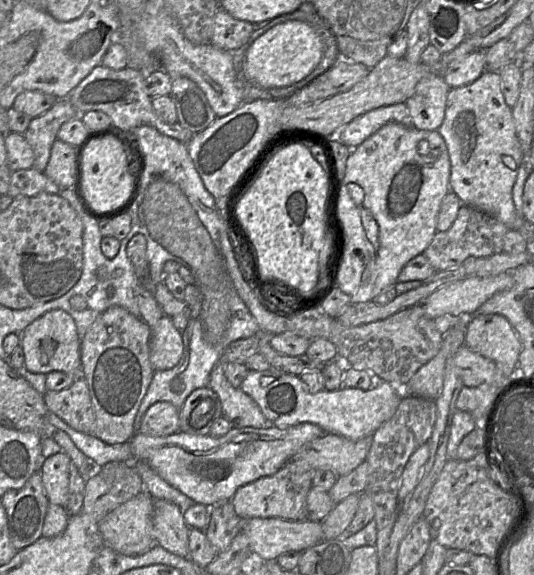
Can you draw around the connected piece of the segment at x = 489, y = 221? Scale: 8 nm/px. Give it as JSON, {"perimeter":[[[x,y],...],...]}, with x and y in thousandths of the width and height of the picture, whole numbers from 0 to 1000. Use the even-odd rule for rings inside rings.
{"perimeter":[[[867,355],[843,398],[816,403],[807,424],[790,442],[818,473],[839,470],[858,464],[880,447],[916,447],[942,438],[942,416],[951,400],[953,397],[925,376]]]}

